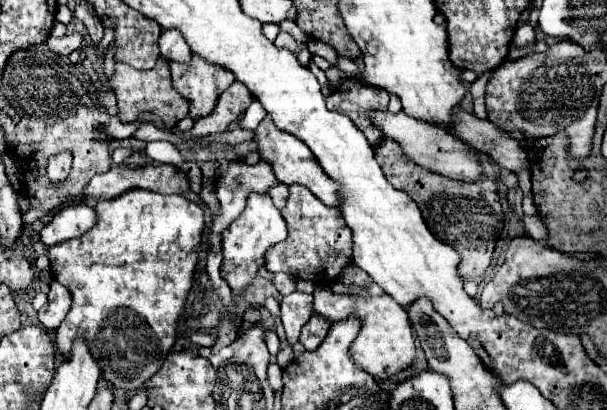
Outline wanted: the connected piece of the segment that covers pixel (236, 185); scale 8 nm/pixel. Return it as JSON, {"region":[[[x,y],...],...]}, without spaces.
{"region":[[[224,147],[216,149],[214,151],[214,157],[216,161],[220,163],[220,177],[216,181],[216,197],[218,197],[218,213],[212,217],[212,229],[210,229],[210,235],[208,235],[208,243],[210,243],[210,251],[212,253],[218,253],[222,247],[220,247],[220,231],[228,227],[228,223],[232,223],[244,209],[244,203],[246,203],[246,195],[248,191],[258,191],[258,193],[266,193],[266,189],[270,185],[274,185],[278,179],[274,177],[274,173],[270,171],[270,165],[268,163],[262,163],[258,161],[256,165],[248,165],[246,161],[242,159],[228,159],[224,155]]]}

